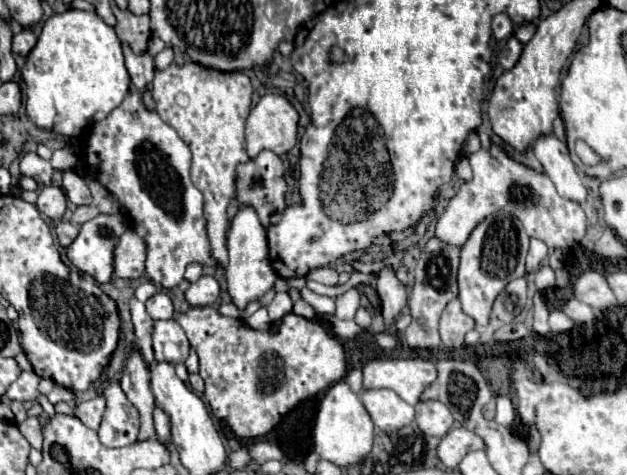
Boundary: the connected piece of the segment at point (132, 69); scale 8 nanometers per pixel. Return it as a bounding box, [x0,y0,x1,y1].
[122,43,154,91]

